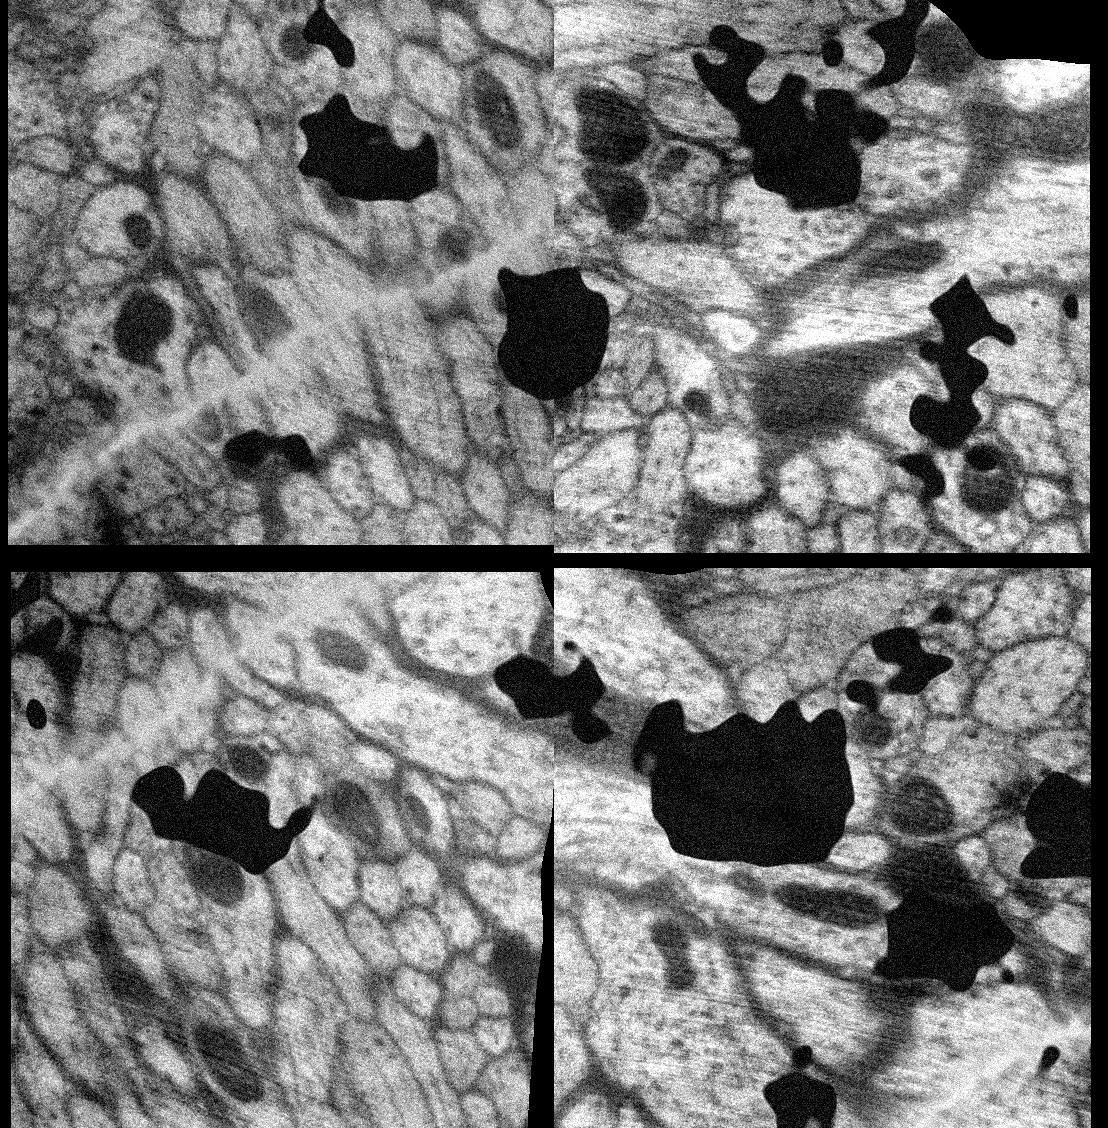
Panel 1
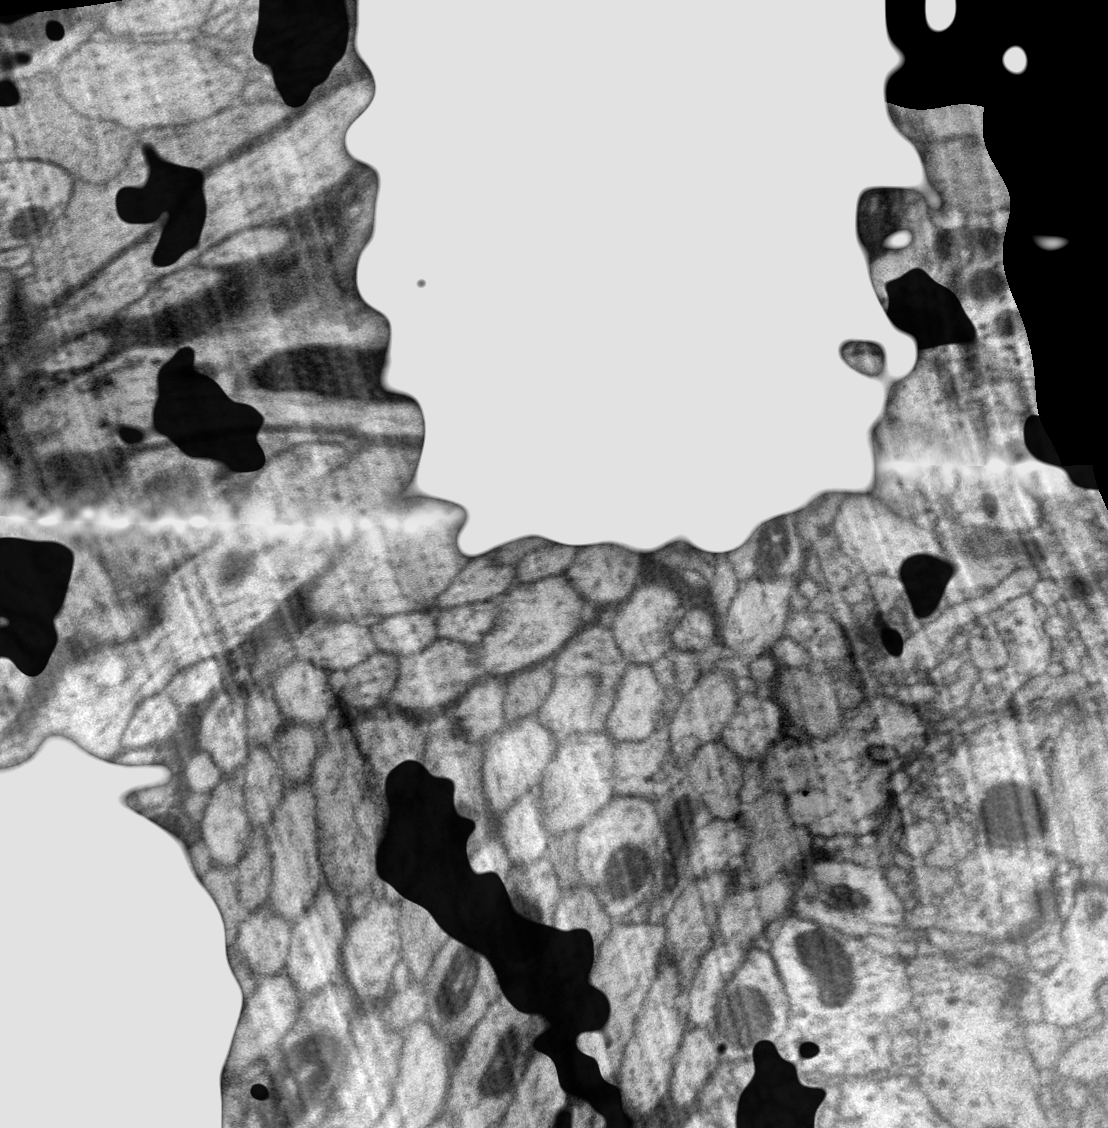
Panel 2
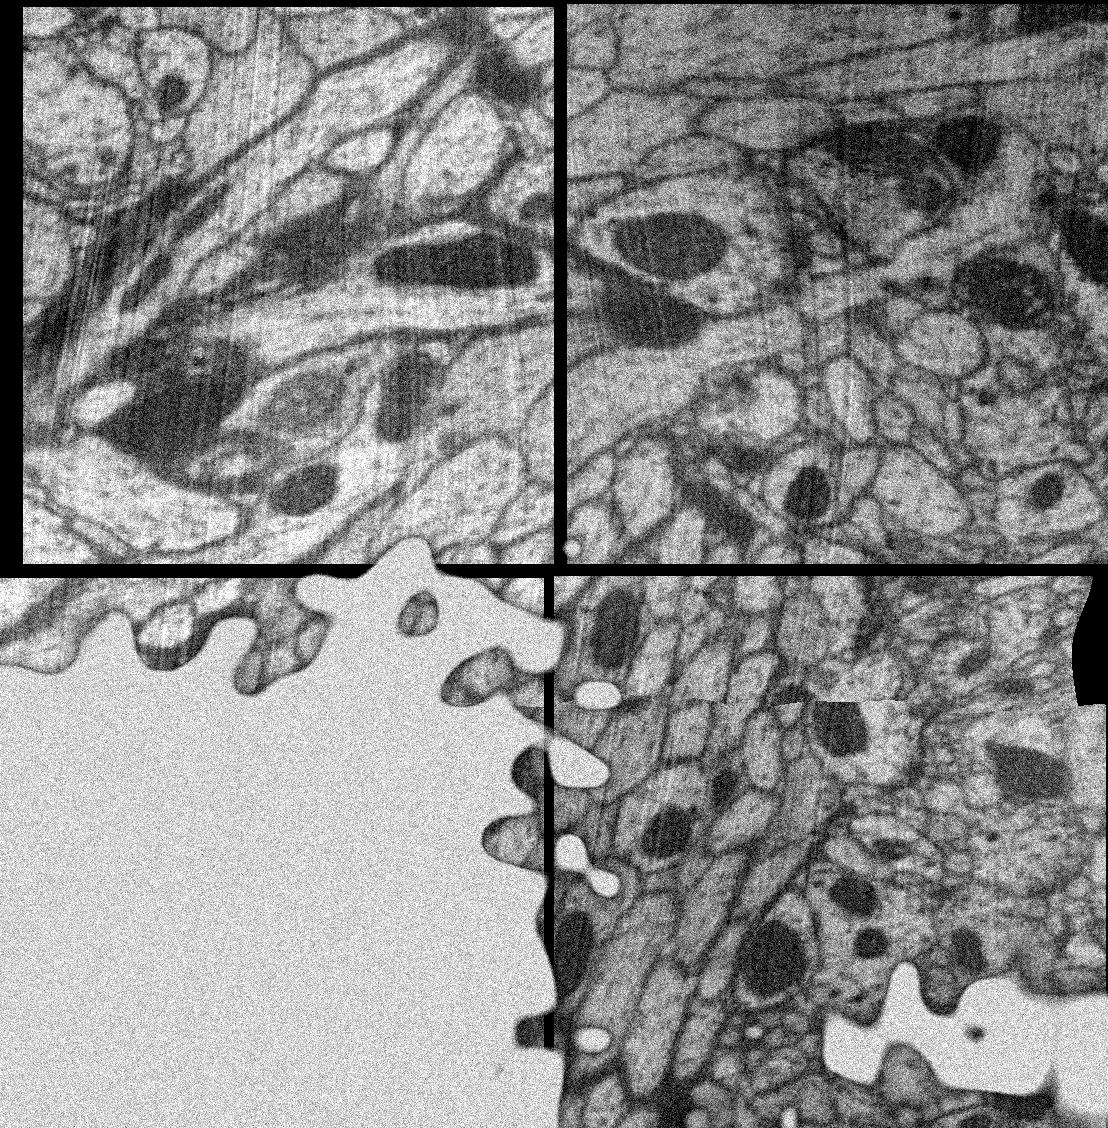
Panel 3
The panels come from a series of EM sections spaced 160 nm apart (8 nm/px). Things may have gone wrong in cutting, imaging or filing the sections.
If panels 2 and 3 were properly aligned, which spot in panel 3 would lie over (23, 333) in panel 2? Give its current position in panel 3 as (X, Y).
(159, 237)

